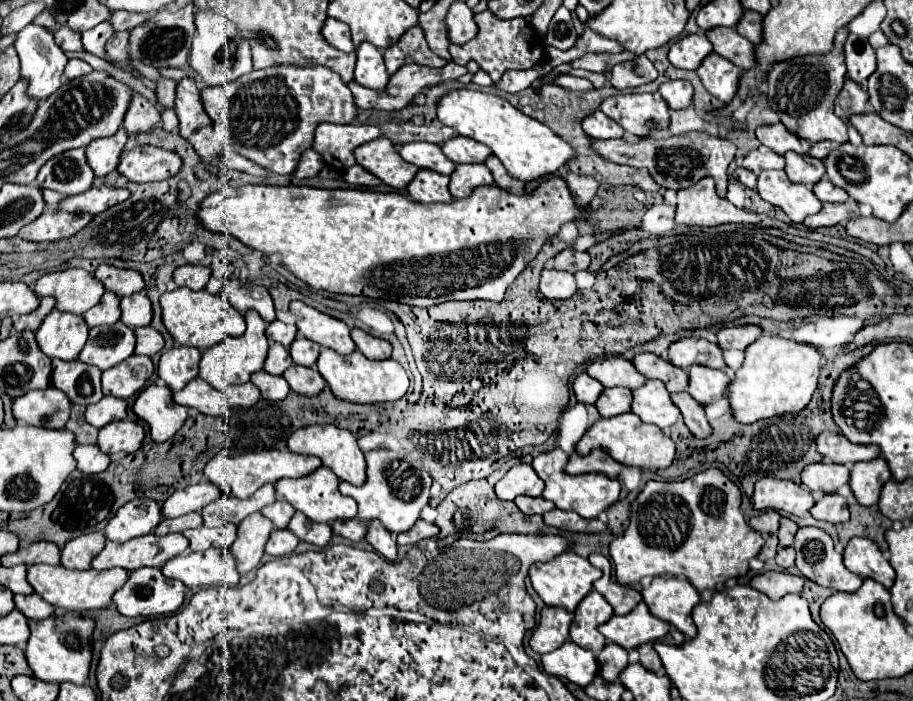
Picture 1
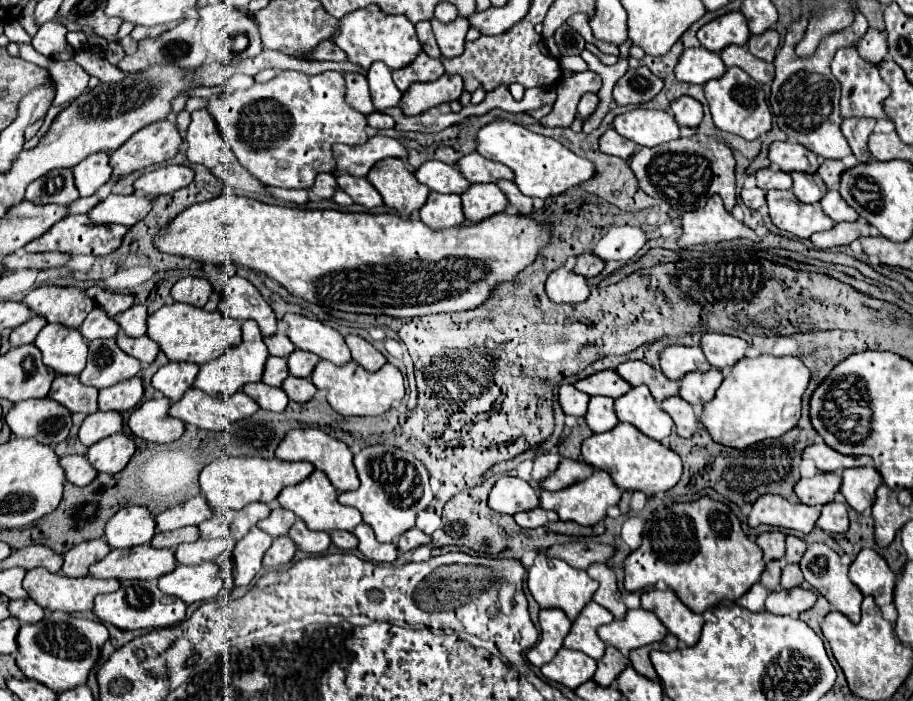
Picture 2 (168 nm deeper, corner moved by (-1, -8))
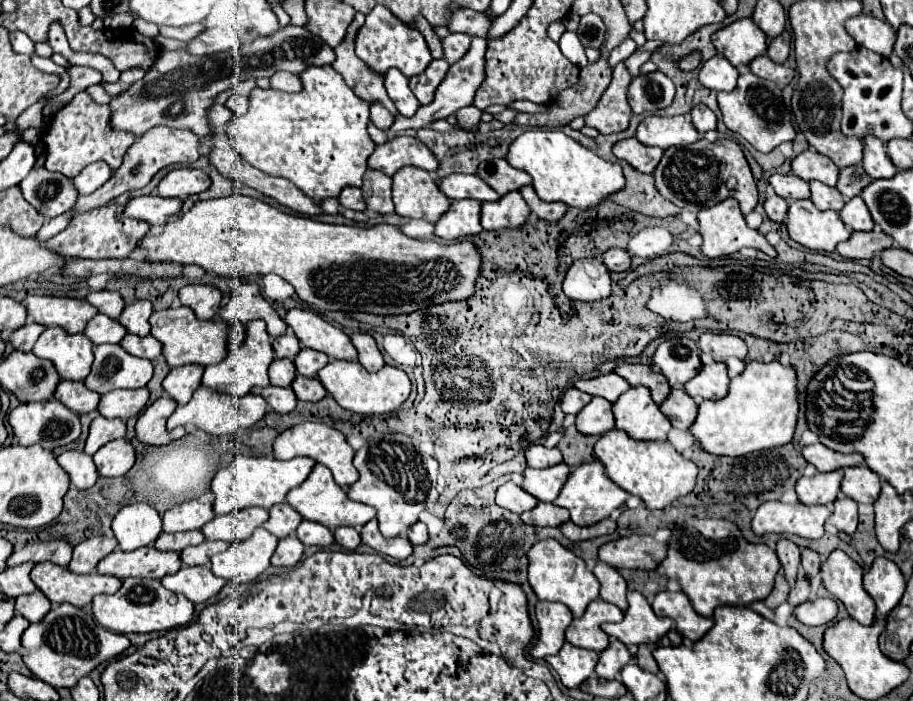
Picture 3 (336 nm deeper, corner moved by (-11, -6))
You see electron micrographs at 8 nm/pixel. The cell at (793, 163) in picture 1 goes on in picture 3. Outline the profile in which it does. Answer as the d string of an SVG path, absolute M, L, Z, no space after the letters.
M809 182L809 186L811 186L811 202L819 210L841 210L843 208L845 200L837 188L825 186L823 182Z

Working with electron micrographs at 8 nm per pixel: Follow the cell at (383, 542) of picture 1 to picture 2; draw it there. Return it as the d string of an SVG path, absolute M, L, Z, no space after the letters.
M359 524L353 534L359 538L359 550L363 552L365 558L375 560L375 562L395 562L397 558L397 546L395 544L381 544L371 532L371 526Z

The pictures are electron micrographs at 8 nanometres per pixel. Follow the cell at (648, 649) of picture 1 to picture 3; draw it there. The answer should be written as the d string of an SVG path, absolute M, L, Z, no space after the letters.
M641 644L641 646L639 646L635 658L637 658L637 664L639 664L643 670L653 672L653 674L659 674L659 666L657 666L657 662L655 662L655 658L653 658L653 654L651 654L651 648L649 648L647 644Z

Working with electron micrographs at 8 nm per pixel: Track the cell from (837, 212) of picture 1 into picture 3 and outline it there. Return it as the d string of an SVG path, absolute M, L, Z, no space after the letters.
M875 226L869 232L853 232L849 240L845 240L845 242L841 242L841 246L837 246L837 254L841 254L843 258L849 258L849 260L873 258L875 254L889 248L891 244L893 244L893 238L889 238L879 226Z

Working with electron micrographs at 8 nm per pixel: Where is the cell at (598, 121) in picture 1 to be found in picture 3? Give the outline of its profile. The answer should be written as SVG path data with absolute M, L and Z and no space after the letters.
M625 138L625 140L621 140L621 142L617 142L613 146L613 154L617 158L629 162L639 172L649 174L659 164L659 160L663 156L663 150L661 148L653 148L653 146L645 146L637 138Z

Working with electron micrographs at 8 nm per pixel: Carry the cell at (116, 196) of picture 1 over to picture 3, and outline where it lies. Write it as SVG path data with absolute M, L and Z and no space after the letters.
M155 194L131 198L125 206L125 216L127 218L137 218L145 220L151 226L163 226L169 216L177 214L181 208L181 198L161 198Z

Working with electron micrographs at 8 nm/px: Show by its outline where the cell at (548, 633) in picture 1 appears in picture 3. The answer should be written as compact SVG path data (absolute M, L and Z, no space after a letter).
M539 602L535 606L539 620L539 636L531 648L533 658L545 658L557 654L565 644L565 630L573 620L573 614L565 604L559 602Z

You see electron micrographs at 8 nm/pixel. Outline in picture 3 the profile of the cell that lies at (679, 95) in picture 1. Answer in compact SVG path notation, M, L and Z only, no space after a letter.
M701 104L701 106L695 106L695 108L691 110L691 122L693 122L693 126L695 126L701 134L705 134L705 132L709 132L709 130L715 130L717 118L715 118L715 114L713 114L705 104Z

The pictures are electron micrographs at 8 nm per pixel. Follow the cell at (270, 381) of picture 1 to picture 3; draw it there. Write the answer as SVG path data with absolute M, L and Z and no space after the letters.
M255 386L251 390L253 394L259 394L267 400L267 404L275 410L275 412L293 412L295 404L297 404L297 396L293 394L291 388L279 388L279 386L267 386L267 388L259 388Z

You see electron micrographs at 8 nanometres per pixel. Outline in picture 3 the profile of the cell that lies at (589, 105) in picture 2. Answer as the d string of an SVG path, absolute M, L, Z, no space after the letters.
M617 64L613 68L613 78L601 102L585 116L585 124L597 128L601 134L621 132L627 128L631 118L631 106L627 104L627 86L631 82L631 74L625 64Z

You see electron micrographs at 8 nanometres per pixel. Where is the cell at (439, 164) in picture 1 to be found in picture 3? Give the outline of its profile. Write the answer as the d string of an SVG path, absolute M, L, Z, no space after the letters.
M449 174L439 180L439 190L451 200L475 198L483 202L499 198L499 194L491 186L487 186L477 174Z

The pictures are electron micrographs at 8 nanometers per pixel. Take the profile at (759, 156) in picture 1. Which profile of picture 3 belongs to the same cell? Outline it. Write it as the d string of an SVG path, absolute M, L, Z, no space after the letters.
M771 174L769 184L787 202L793 202L799 198L809 198L809 182L801 182L801 178L793 176L793 174Z

